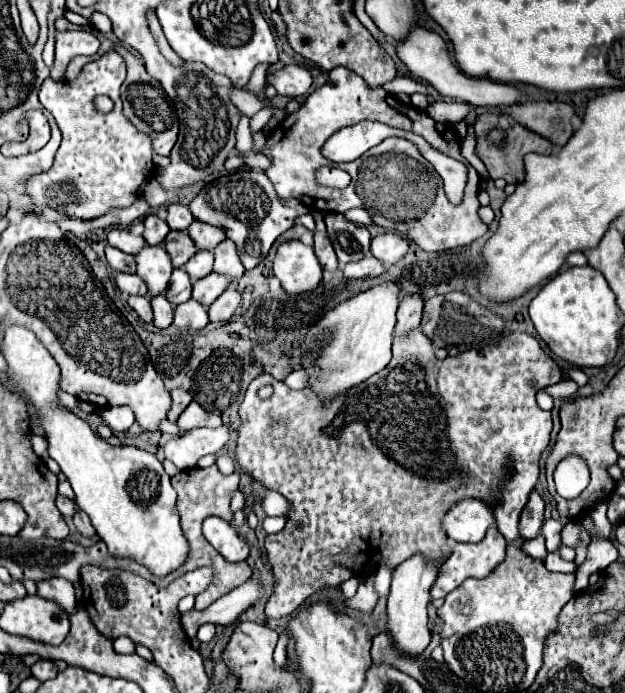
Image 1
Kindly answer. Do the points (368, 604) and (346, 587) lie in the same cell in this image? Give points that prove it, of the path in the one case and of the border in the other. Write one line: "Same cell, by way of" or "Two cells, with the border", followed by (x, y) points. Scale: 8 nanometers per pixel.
Two cells, with the border (347, 600), (350, 600), (351, 598), (353, 598), (353, 596), (355, 596), (355, 594), (357, 594), (359, 584), (361, 584), (363, 580), (362, 577)

